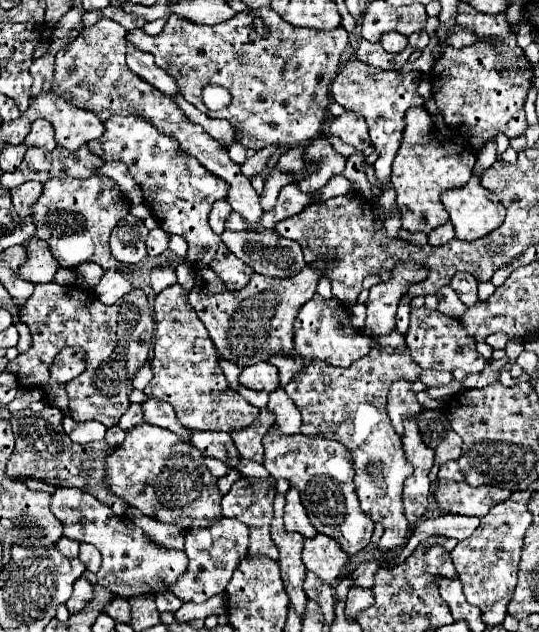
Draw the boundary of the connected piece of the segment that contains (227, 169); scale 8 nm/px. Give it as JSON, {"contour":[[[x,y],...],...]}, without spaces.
{"contour":[[[101,19],[99,23],[85,27],[71,45],[65,45],[55,57],[55,77],[53,77],[53,91],[77,105],[79,109],[93,111],[101,121],[107,121],[111,115],[139,115],[155,125],[161,133],[179,141],[181,149],[189,155],[197,157],[199,163],[205,165],[207,171],[225,179],[229,183],[227,201],[243,215],[249,229],[255,229],[261,219],[261,205],[259,195],[251,187],[249,179],[241,175],[241,167],[229,159],[227,149],[207,135],[207,131],[183,117],[183,111],[177,109],[175,101],[161,95],[153,85],[147,85],[141,77],[137,77],[125,63],[125,33],[127,29],[111,19]]]}

